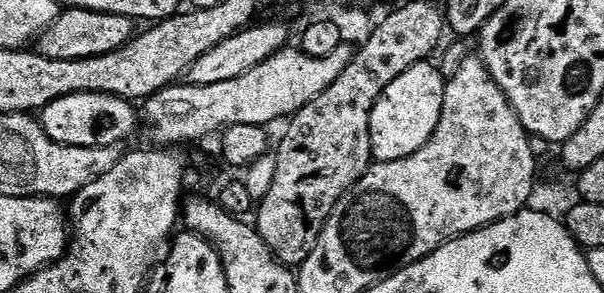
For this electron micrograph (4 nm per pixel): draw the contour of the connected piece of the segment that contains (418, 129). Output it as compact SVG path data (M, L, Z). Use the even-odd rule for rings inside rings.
M429 60L407 68L407 72L399 76L399 80L391 80L383 96L379 96L379 100L373 105L369 117L373 162L403 160L419 152L419 148L423 148L423 144L431 140L435 128L439 128L446 81L446 76Z

